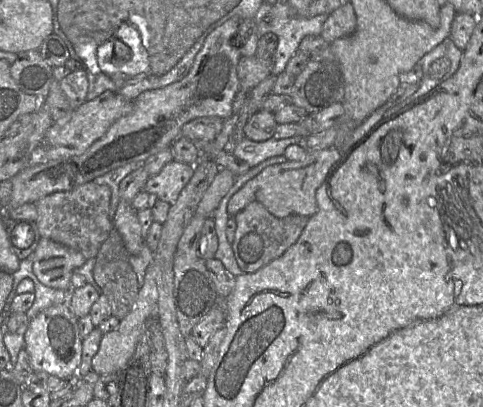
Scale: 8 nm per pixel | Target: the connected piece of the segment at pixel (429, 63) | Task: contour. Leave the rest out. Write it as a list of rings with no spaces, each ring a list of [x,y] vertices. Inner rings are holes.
[[[450,37],[425,54],[420,59],[423,75],[419,87],[409,98],[418,98],[450,78],[459,68],[462,54]]]

